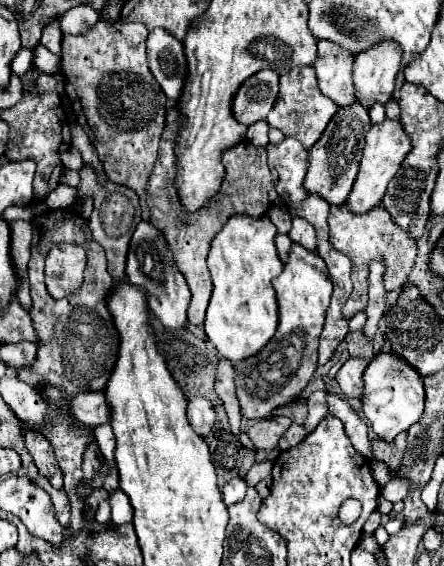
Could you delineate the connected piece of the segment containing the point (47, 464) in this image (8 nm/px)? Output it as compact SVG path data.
M36 430L24 432L24 436L26 436L26 448L28 448L34 464L38 466L40 474L44 474L54 488L62 488L62 474L60 474L60 468L54 458L52 444L48 444L46 436L40 436L40 432L36 432Z

